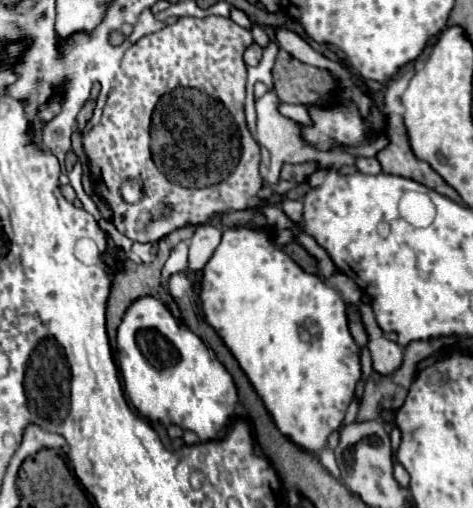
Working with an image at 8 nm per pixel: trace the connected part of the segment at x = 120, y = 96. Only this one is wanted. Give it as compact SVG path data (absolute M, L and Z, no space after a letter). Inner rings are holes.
M182 16L174 24L168 24L162 30L150 36L144 36L136 44L132 44L126 50L120 70L112 82L100 124L88 132L88 138L84 134L84 150L90 158L94 192L102 196L112 208L112 222L118 228L118 232L138 242L156 242L166 234L170 234L172 230L182 228L186 224L206 224L218 212L246 210L246 208L266 216L266 222L270 228L292 230L296 242L316 260L316 266L324 276L324 280L328 280L340 292L342 300L348 306L358 306L362 324L368 336L368 350L372 354L374 370L380 374L392 374L394 370L398 370L402 362L402 350L396 342L384 336L382 328L376 324L370 304L362 302L362 290L356 286L356 282L344 276L336 268L328 252L320 248L312 236L302 232L278 206L258 196L264 188L264 180L258 170L260 146L252 138L244 120L246 64L242 60L242 54L252 42L254 40L250 32L240 28L236 22L228 18ZM128 180L138 180L142 184L144 200L140 204L128 204L122 198L120 188Z

